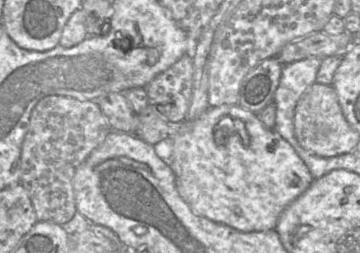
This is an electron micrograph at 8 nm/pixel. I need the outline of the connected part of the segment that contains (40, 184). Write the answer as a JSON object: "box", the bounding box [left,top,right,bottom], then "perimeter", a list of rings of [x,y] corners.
{"box":[19,95,111,225],"perimeter":[[[52,95],[34,106],[22,143],[19,183],[29,195],[37,221],[63,225],[74,217],[77,211],[73,188],[75,172],[111,130],[96,101]]]}

